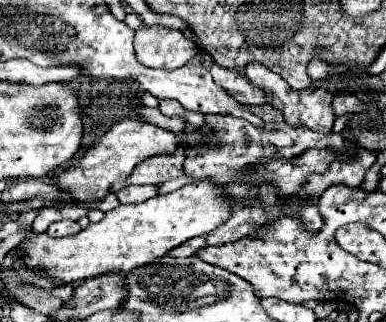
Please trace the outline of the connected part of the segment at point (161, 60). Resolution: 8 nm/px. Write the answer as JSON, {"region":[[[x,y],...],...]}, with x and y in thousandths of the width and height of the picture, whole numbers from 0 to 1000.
{"region":[[[365,81],[350,99],[350,168],[360,199],[381,211],[453,217],[479,205],[510,168],[510,149],[474,99]]]}

